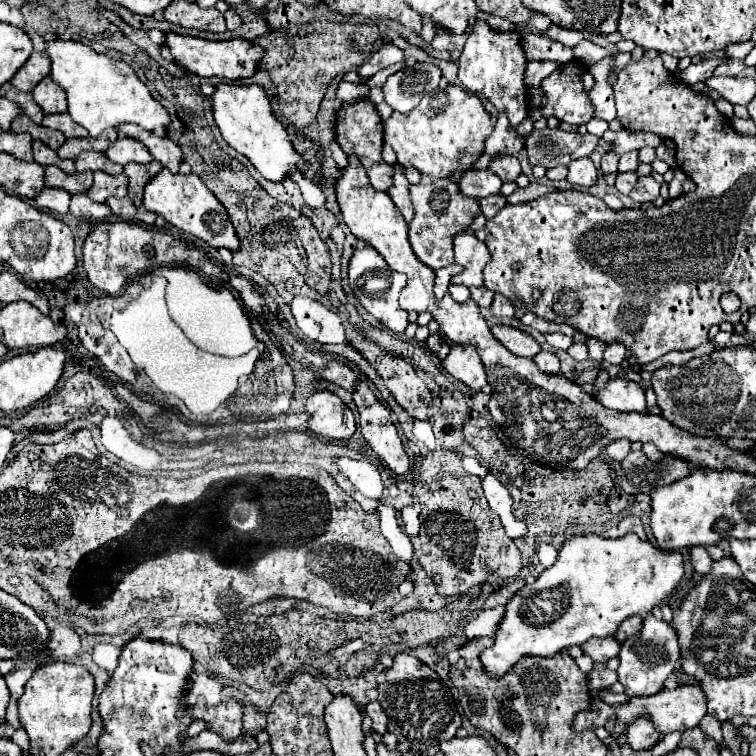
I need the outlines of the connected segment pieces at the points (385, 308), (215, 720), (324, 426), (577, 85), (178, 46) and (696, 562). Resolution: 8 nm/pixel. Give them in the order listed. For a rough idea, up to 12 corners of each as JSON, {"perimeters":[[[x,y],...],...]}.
{"perimeters":[[[372,246],[350,260],[348,286],[358,302],[402,334],[408,312],[398,306],[406,276],[388,272]],[[194,702],[194,720],[232,742],[242,736],[242,702]],[[332,392],[306,400],[314,434],[344,440],[352,410]],[[584,66],[558,68],[542,82],[542,118],[582,126],[594,110],[582,88]],[[168,32],[188,72],[228,80],[254,76],[264,48],[244,38],[210,42]],[[690,548],[694,572],[708,574],[712,568],[706,548]]]}

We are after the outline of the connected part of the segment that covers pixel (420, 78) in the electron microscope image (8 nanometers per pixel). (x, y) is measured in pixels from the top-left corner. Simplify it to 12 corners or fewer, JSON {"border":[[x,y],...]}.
{"border":[[434,64],[404,68],[386,80],[384,100],[410,112],[438,88]]}

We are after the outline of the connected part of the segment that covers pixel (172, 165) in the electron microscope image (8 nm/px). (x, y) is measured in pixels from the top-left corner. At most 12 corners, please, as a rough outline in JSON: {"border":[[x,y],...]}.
{"border":[[122,124],[130,138],[140,140],[154,160],[172,174],[182,164],[182,150],[138,124]]}

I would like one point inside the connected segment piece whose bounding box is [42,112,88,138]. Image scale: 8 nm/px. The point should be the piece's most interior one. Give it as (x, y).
(63, 122)

